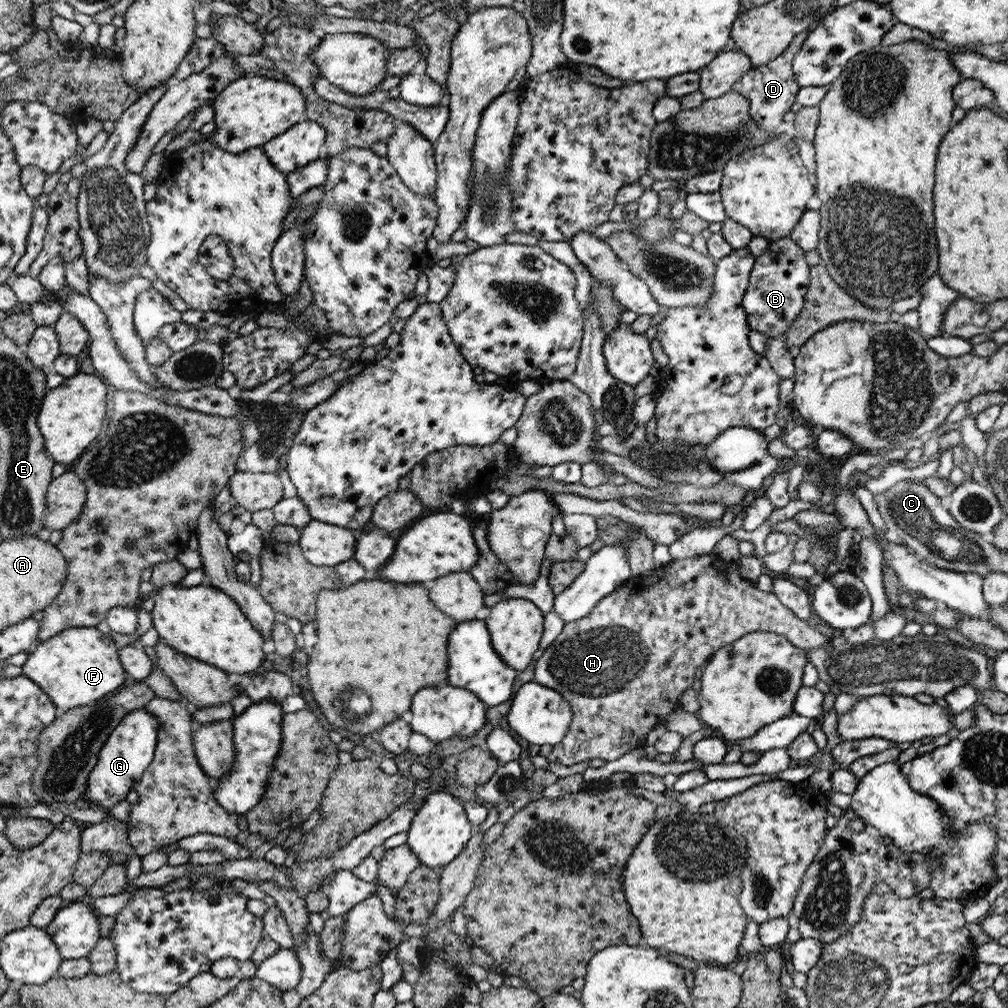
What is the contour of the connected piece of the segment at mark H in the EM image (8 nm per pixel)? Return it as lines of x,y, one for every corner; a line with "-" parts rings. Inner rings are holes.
713,553
702,554
702,556
694,556
694,558
673,560
672,564
669,564
661,570
654,568
654,570
645,575
632,576
627,584
612,591
612,594
604,596
599,604
596,604
590,610
590,614
584,616
583,620
576,620
575,622
565,624
564,630
556,638
556,641
552,646
548,646
542,658
536,662
533,681
545,688
552,688
552,690
558,692
570,704
573,712
572,723
570,723
570,727
568,727
564,738
558,744
553,745
552,751
548,754
547,759
549,763
558,763
570,767
571,765
585,761
588,762
588,760
595,758
612,761
621,758
624,754
630,752
630,750
634,750
634,748
643,746
650,730
658,725
665,724
666,717
670,713
681,709
680,700
682,694
686,689
692,687
698,667
708,662
720,648
727,646
727,644
736,643
736,640
757,631
774,632
775,634
784,636
790,643
804,651
833,646
831,640
814,629
810,622
798,618
792,610
786,608
778,600
775,594
762,591
762,588
759,588
754,581
743,580
740,576
738,562
736,561
727,562
726,560
721,560

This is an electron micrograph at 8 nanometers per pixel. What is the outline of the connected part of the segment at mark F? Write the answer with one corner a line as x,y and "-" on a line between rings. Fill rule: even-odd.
104,627
72,628
42,641
31,650
22,674
30,677
58,708
58,716
72,708
88,706
124,684
123,664
112,636

